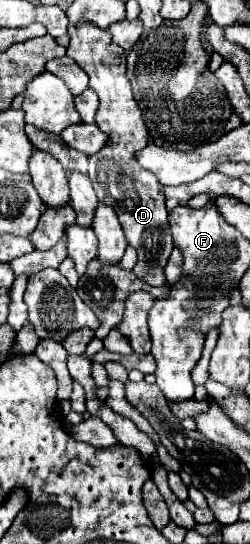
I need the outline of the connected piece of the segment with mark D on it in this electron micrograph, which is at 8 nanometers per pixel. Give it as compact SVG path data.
M92 23L70 25L70 45L66 55L74 59L90 77L88 87L100 97L100 109L96 113L96 125L108 135L108 143L98 155L90 157L88 175L102 203L110 205L126 233L128 243L138 251L138 263L134 273L148 285L160 287L166 283L164 267L172 251L172 235L168 229L168 213L160 195L160 183L154 175L142 169L134 155L148 145L148 129L142 119L142 111L132 95L130 81L126 77L126 51L112 43L108 29L100 29Z

